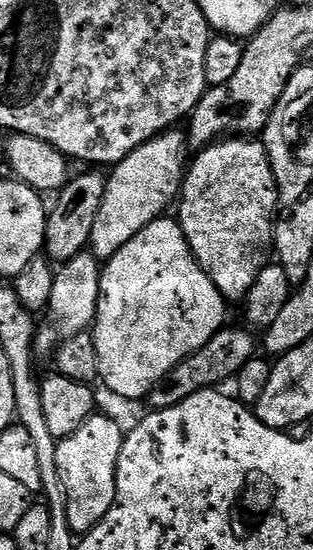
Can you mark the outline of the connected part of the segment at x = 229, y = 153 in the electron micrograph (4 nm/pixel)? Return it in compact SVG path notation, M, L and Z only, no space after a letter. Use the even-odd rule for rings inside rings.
M224 138L218 144L211 144L208 148L202 149L198 153L199 156L190 161L189 167L186 169L183 178L183 187L181 195L177 200L177 219L181 230L185 234L185 238L189 242L189 246L193 250L193 254L197 258L197 262L201 266L201 270L205 270L205 274L213 282L213 286L217 286L217 290L222 294L224 301L236 302L242 301L249 294L249 290L253 286L253 282L257 282L257 274L261 274L261 270L273 256L273 245L275 243L275 217L279 206L279 189L275 186L275 175L271 169L271 159L267 156L267 147L255 138Z

